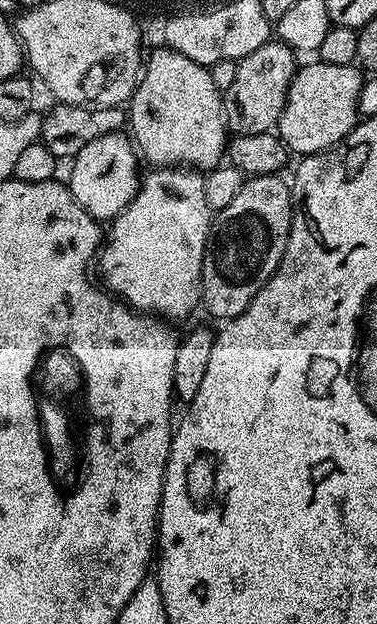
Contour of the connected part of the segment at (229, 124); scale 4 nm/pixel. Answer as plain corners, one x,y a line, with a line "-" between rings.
277,40
265,42
256,52
239,58
236,81
224,92
222,110
226,114
226,128
231,135
268,134
277,127
284,100
294,79
296,51

